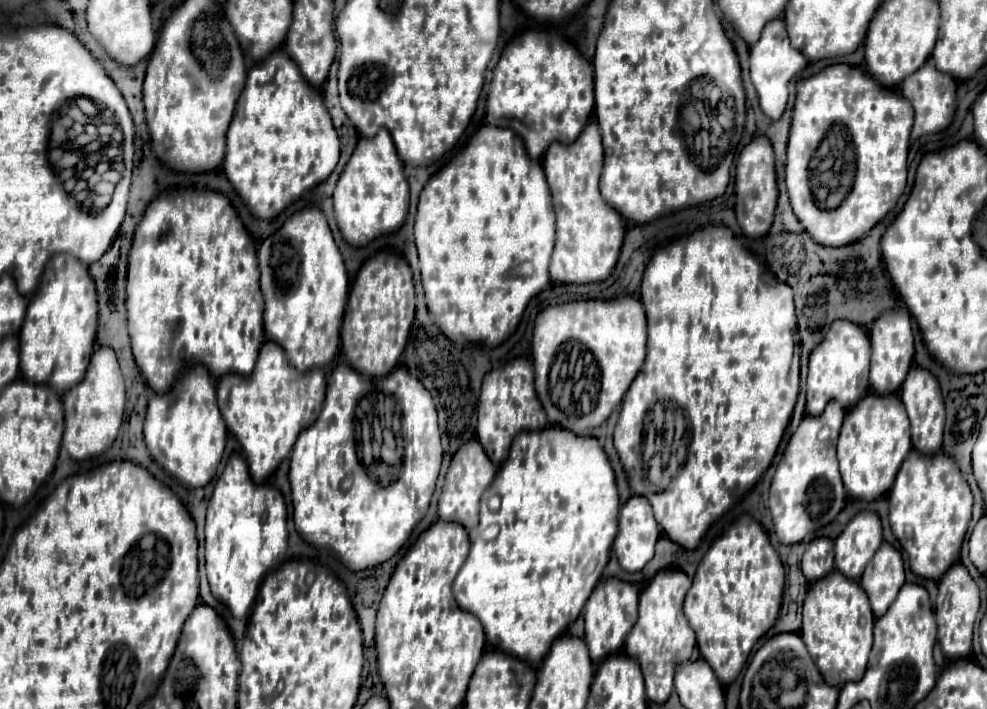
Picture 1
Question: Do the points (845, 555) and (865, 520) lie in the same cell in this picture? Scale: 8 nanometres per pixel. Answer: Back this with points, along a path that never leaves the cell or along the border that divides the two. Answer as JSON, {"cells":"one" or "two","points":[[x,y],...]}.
{"cells":"one","points":[[847,534]]}

